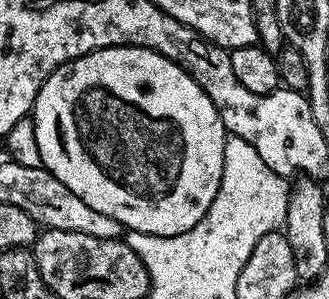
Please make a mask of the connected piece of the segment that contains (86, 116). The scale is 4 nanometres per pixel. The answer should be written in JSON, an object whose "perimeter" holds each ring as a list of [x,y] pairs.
{"perimeter":[[[96,48],[93,52],[83,54],[71,62],[61,64],[43,82],[39,94],[33,103],[31,117],[34,124],[35,142],[38,143],[41,167],[46,168],[71,194],[83,198],[91,210],[99,210],[99,214],[107,214],[107,218],[115,218],[122,229],[130,232],[142,232],[148,236],[174,236],[191,230],[199,221],[204,220],[215,194],[219,190],[219,182],[223,178],[223,150],[227,135],[223,122],[207,94],[195,82],[191,73],[184,72],[171,58],[163,58],[155,50],[146,48]]]}

